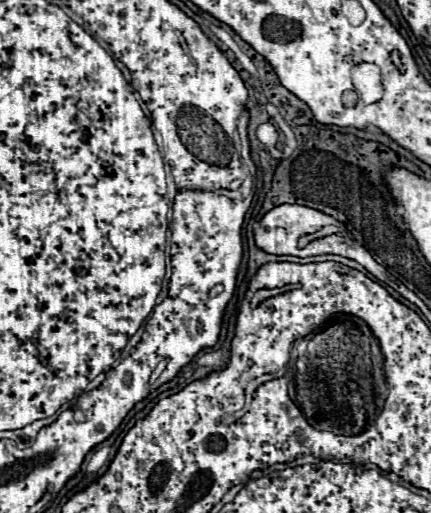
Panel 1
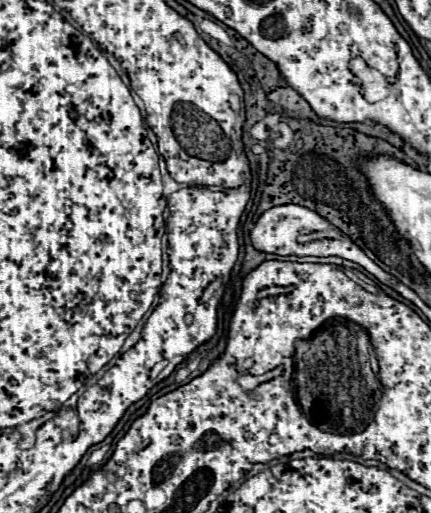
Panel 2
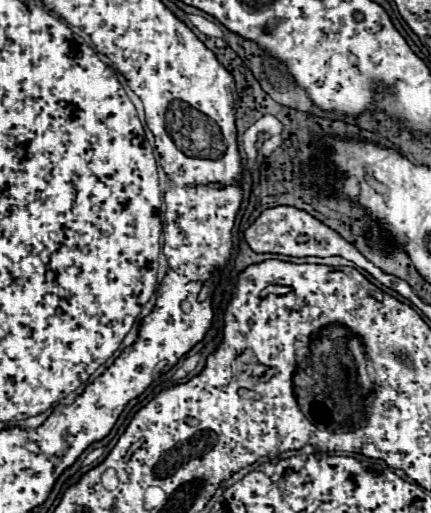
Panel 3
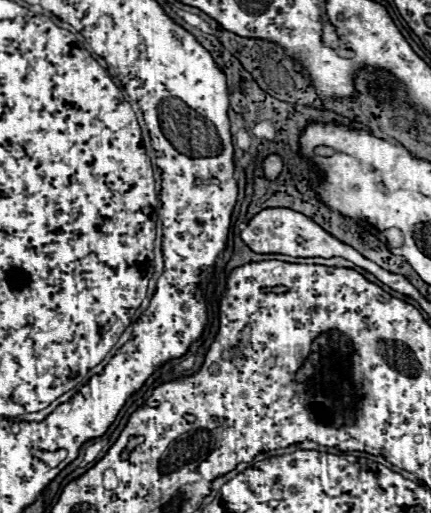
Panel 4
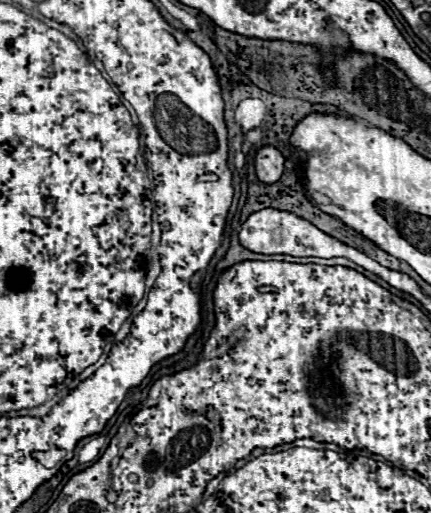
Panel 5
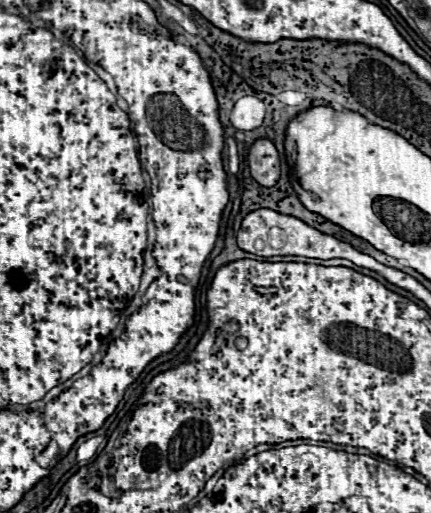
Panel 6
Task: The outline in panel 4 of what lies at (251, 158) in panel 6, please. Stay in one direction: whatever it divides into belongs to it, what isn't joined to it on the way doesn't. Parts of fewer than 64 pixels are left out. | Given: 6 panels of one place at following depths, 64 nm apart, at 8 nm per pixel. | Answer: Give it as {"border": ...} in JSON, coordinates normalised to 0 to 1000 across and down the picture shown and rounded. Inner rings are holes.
{"border":[[[622,300],[608,312],[608,331],[613,331],[613,347],[622,347],[622,351],[645,347],[645,339],[654,335],[654,308],[645,300]]]}

